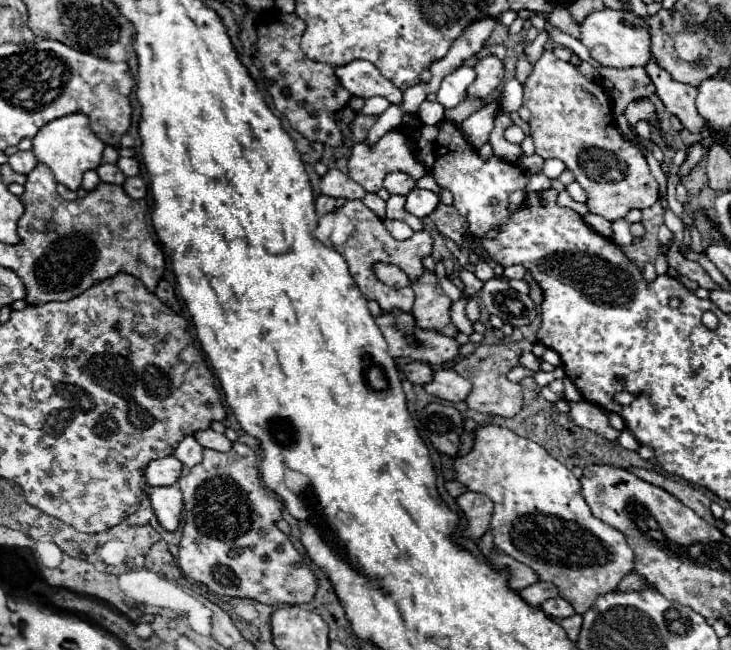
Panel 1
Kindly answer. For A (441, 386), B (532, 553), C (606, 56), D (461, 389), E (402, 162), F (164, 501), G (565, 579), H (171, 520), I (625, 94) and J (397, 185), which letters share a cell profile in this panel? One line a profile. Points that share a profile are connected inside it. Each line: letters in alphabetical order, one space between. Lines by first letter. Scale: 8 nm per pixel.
A D
B G
C
E
F H
I
J

